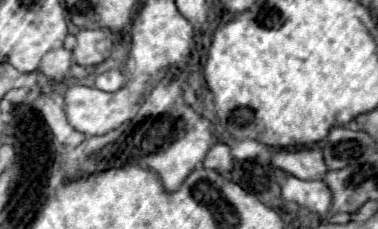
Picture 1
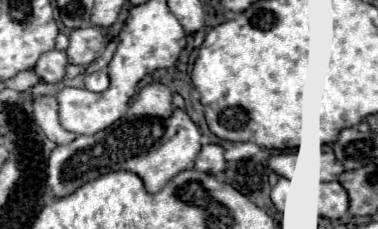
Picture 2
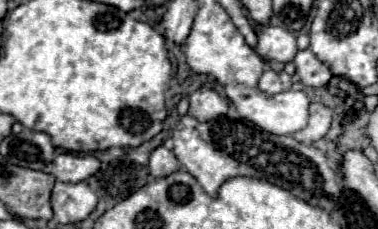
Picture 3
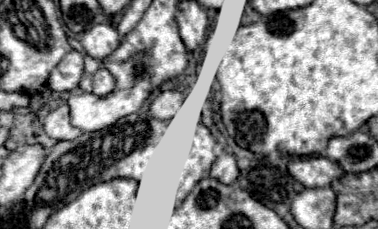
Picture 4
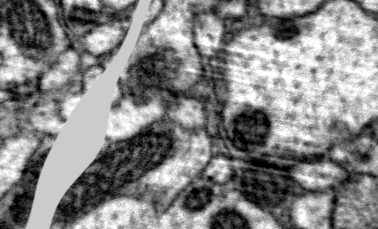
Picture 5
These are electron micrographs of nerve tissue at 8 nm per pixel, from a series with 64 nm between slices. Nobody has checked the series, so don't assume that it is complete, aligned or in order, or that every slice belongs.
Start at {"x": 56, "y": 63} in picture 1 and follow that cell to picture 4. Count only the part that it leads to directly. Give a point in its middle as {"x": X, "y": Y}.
{"x": 67, "y": 76}

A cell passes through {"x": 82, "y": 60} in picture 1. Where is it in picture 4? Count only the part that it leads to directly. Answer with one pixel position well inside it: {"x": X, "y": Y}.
{"x": 97, "y": 44}

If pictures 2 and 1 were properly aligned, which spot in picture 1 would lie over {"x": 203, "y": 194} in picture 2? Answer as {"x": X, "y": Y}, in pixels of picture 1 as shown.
{"x": 213, "y": 194}

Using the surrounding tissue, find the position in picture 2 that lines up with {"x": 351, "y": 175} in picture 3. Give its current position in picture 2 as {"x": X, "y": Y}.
{"x": 24, "y": 175}

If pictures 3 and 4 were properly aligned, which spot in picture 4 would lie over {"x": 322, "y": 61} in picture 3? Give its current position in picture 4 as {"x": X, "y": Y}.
{"x": 53, "y": 60}

